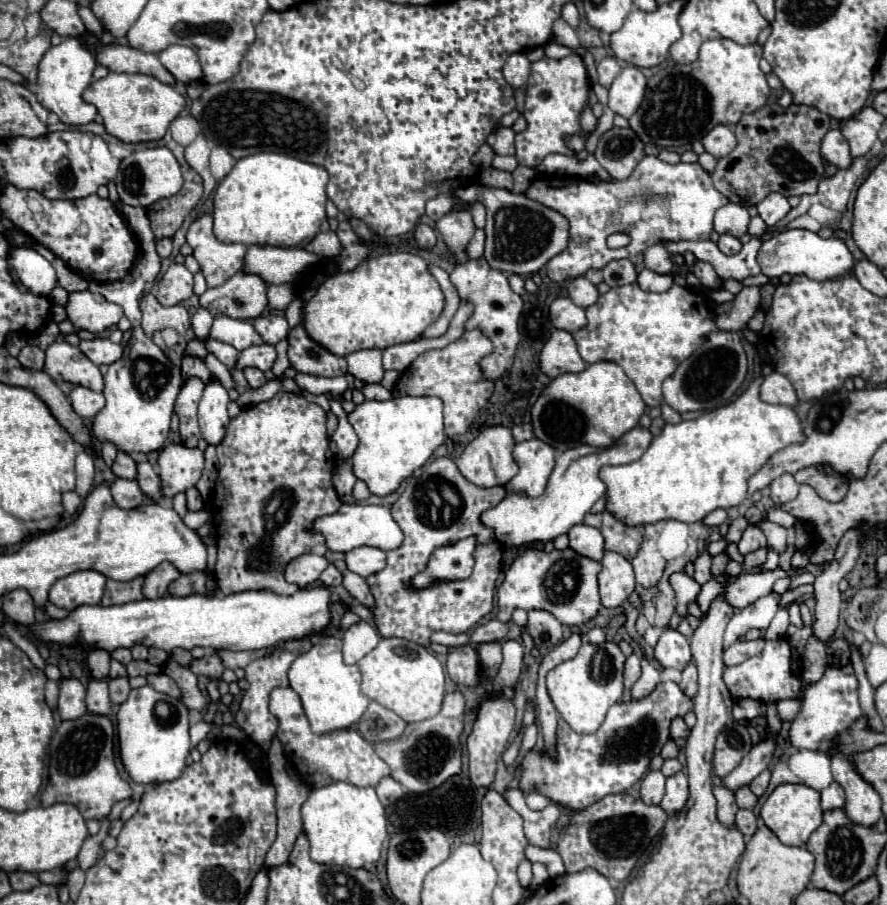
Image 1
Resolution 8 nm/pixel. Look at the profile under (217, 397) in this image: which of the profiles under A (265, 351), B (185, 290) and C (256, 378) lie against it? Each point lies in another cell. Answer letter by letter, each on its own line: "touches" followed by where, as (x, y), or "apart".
A: apart
B: apart
C: apart

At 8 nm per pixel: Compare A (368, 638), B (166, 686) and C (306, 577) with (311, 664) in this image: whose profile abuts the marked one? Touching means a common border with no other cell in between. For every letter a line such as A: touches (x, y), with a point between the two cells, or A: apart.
A: touches (341, 652)
B: apart
C: apart

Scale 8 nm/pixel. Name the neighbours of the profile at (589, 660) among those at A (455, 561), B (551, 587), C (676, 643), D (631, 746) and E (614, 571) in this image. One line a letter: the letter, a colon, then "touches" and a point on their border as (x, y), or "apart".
A: apart
B: apart
C: apart
D: touches (593, 731)
E: apart

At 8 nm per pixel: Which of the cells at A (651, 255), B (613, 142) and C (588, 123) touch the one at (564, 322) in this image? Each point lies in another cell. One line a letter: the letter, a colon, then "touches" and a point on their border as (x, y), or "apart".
A: apart
B: apart
C: apart

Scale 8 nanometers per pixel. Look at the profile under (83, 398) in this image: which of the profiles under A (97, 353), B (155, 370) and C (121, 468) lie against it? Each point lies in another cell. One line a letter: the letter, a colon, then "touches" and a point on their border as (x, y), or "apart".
A: apart
B: touches (101, 409)
C: apart

